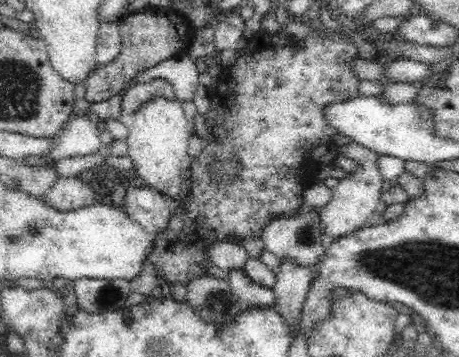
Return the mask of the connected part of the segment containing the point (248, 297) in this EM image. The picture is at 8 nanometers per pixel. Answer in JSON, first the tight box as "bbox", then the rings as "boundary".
{"bbox":[225,267,276,307],"boundary":[[[244,267],[227,271],[225,276],[233,291],[245,307],[268,307],[274,305],[276,291],[254,283]]]}

